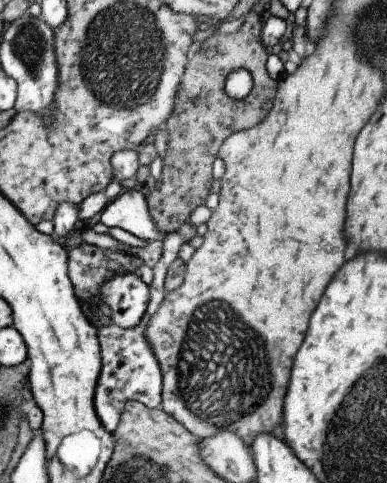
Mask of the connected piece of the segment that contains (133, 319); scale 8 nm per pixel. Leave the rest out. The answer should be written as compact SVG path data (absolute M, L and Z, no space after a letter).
M137 270L118 272L100 284L97 295L112 311L111 319L120 328L134 328L142 320L149 302L149 286Z

